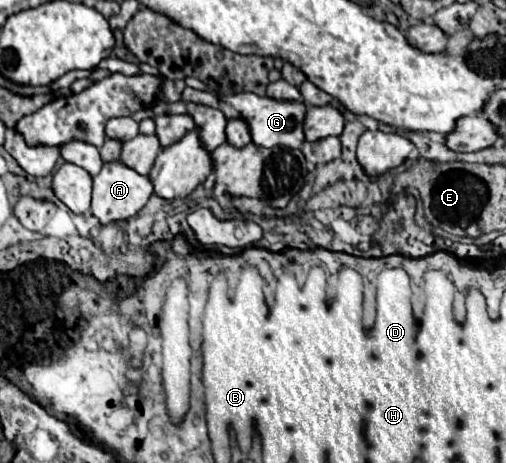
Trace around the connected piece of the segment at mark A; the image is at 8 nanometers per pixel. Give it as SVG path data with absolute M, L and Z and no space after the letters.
M122 160L106 162L100 170L100 174L94 176L92 214L102 224L110 224L114 220L126 220L126 218L138 214L146 206L152 192L154 192L154 184L150 182L150 176L142 176L136 170L130 170L130 166L126 166Z

